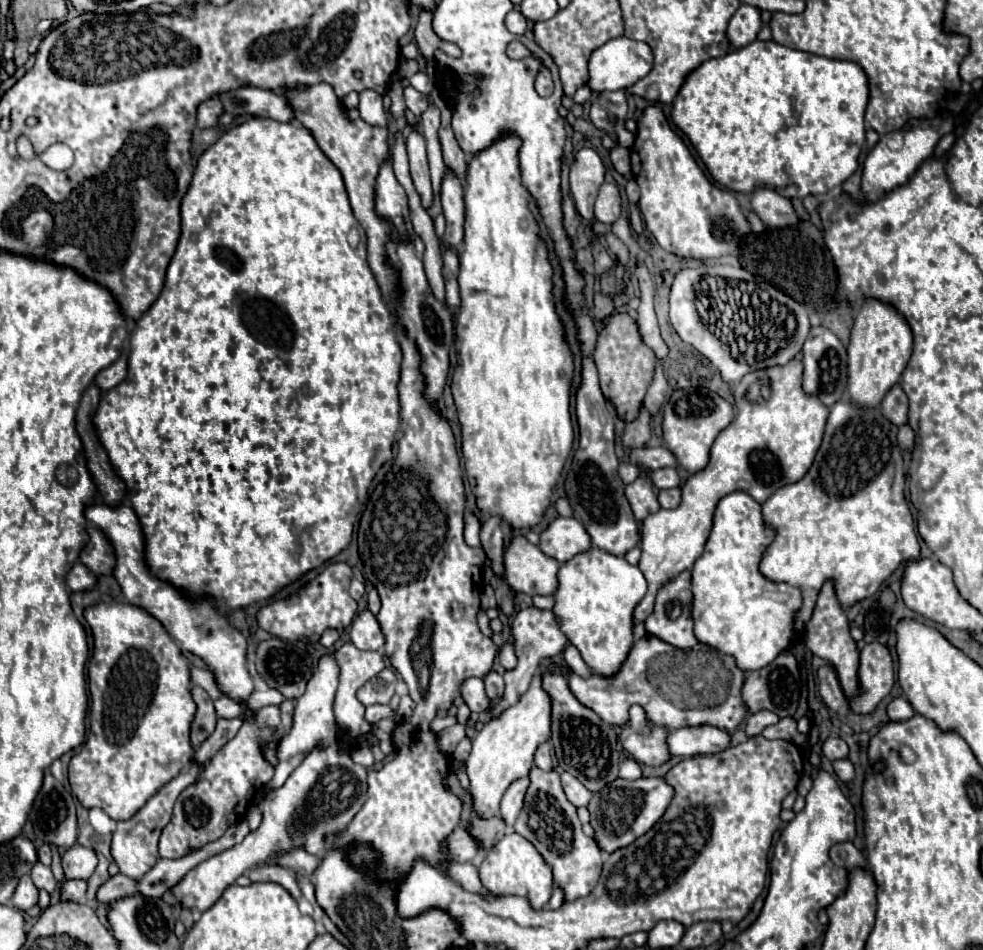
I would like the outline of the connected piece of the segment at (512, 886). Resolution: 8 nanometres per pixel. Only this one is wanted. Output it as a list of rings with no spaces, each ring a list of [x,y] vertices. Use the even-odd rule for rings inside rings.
[[[507,833],[495,847],[487,849],[487,855],[479,867],[479,877],[485,889],[493,897],[507,897],[507,895],[519,895],[525,897],[535,911],[543,909],[551,897],[553,891],[553,879],[551,879],[551,869],[547,863],[543,863],[543,857],[527,839],[523,839],[517,833]]]

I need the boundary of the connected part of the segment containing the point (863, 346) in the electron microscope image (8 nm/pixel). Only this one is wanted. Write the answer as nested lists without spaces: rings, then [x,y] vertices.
[[[865,299],[857,311],[851,341],[847,347],[847,393],[855,407],[875,409],[883,395],[899,381],[913,347],[913,333],[907,321],[891,307],[877,299]]]

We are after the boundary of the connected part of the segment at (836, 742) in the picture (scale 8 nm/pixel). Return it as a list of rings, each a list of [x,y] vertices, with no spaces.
[[[827,739],[823,743],[823,755],[829,761],[837,761],[837,759],[847,759],[849,755],[849,747],[843,739]]]

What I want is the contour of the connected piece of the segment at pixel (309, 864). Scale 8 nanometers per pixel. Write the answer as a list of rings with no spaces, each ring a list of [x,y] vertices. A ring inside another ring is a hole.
[[[293,849],[293,851],[283,853],[283,855],[279,857],[279,865],[283,865],[283,867],[291,867],[293,871],[305,869],[307,873],[313,873],[315,867],[319,865],[319,859],[313,857],[313,855],[309,855],[309,853],[303,851],[303,849]]]

